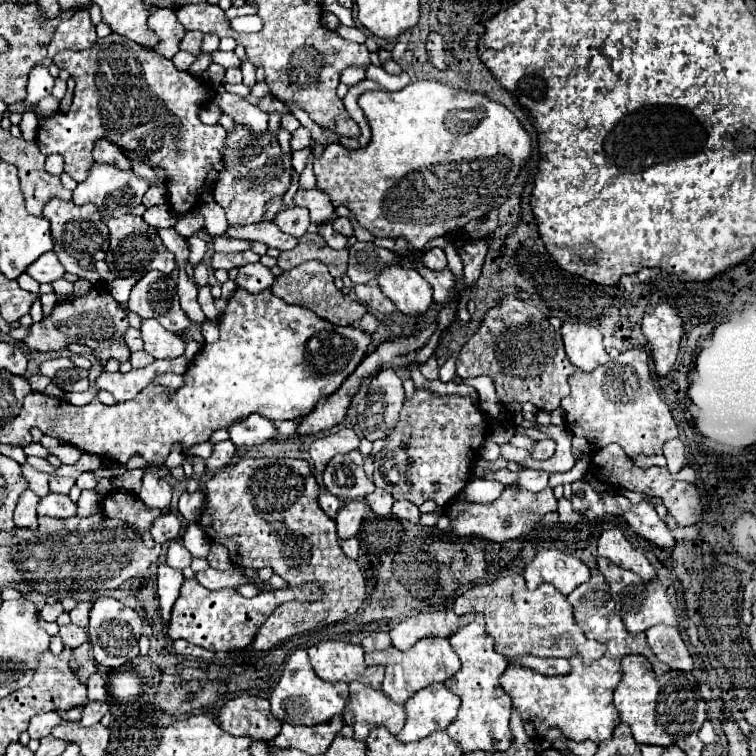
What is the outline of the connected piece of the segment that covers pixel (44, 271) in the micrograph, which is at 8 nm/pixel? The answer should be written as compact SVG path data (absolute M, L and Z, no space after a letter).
M54 252L42 254L34 264L28 266L26 272L28 272L34 280L38 280L40 284L42 284L42 282L54 282L54 280L58 280L58 278L62 278L62 276L66 274L64 266L60 264L60 260L56 258Z

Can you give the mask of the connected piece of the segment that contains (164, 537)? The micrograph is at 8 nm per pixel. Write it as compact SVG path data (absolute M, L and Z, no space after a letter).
M172 512L170 514L162 514L160 518L154 520L150 532L152 532L154 542L158 542L158 544L170 542L170 540L174 540L174 538L180 536L180 520Z

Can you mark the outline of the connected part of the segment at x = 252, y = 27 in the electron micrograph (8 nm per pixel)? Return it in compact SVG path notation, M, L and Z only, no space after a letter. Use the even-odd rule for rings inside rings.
M238 16L230 24L232 24L232 28L236 32L258 32L264 26L260 16Z

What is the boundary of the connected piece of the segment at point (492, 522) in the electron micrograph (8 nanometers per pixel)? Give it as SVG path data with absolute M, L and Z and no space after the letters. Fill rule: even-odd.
M514 484L514 486L506 486L504 492L500 494L500 498L490 504L474 504L474 502L468 502L464 498L464 494L458 494L442 510L452 520L452 534L454 536L458 536L458 538L480 536L480 538L486 538L492 542L506 542L512 538L520 538L522 534L528 534L544 514L554 512L556 498L552 494L552 488L544 488L542 492L534 494L534 492L528 492L526 488Z

